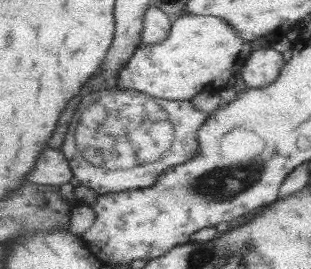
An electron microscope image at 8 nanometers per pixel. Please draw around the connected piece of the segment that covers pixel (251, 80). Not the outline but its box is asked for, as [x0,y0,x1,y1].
[240,45,283,89]

